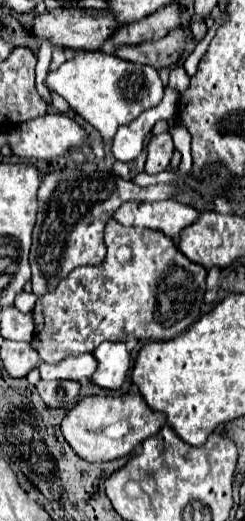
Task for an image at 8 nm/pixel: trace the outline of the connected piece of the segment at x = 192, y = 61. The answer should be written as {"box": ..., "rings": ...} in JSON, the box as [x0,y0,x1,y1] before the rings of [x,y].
{"box":[183,25,221,77],"rings":[[[213,25],[208,30],[205,38],[197,44],[194,51],[184,61],[183,66],[190,77],[196,73],[198,64],[207,51],[210,42],[213,39],[214,33],[216,32],[217,28],[219,28],[219,26],[221,25]]]}

